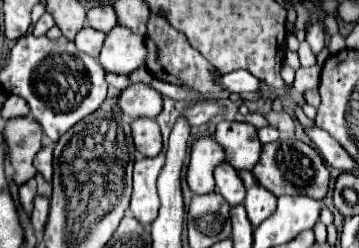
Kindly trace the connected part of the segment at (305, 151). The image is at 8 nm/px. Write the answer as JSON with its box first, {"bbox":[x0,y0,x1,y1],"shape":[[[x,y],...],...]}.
{"bbox":[251,139,329,199],"shape":[[[279,139],[263,145],[259,163],[251,171],[259,183],[269,189],[275,197],[279,195],[307,195],[311,199],[323,199],[329,187],[329,171],[321,155],[307,143],[297,139]]]}

